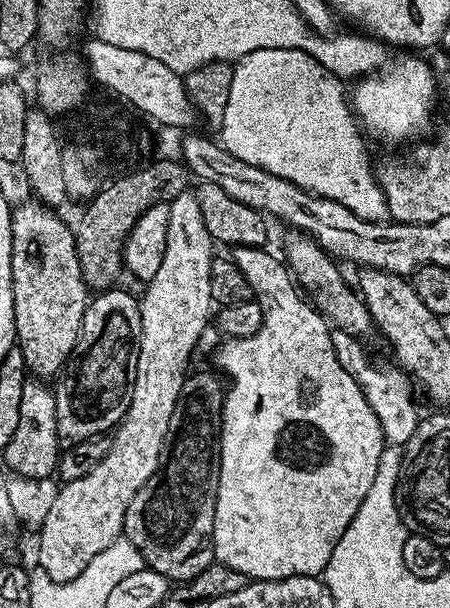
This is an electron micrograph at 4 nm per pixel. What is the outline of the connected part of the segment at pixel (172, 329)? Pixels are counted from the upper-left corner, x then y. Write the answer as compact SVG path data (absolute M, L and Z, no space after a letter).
M187 190L181 192L175 200L169 201L170 209L168 210L168 242L164 248L164 259L160 262L160 270L156 270L156 274L145 285L146 293L141 293L140 303L138 309L140 310L140 342L138 343L138 357L136 358L136 382L132 390L132 402L130 409L126 412L126 416L122 419L122 423L113 429L112 439L110 440L110 449L104 455L98 465L93 466L88 474L84 474L82 478L76 478L75 481L68 481L59 487L56 494L56 502L52 502L52 506L48 509L48 518L44 518L41 528L37 529L36 536L38 536L38 562L37 567L47 572L51 580L58 583L66 583L70 579L76 578L88 562L100 554L102 550L106 550L114 540L119 539L123 535L122 527L124 526L124 518L128 506L132 502L132 498L136 498L138 491L144 486L144 482L148 482L148 478L152 478L152 474L156 474L158 465L162 463L164 457L162 455L162 447L166 441L168 434L168 422L172 418L172 410L176 406L176 402L182 396L182 387L188 375L186 367L190 364L190 355L194 352L194 347L198 344L198 339L202 336L202 331L206 328L206 323L211 323L212 320L212 305L214 299L212 298L212 282L210 275L212 274L212 262L216 255L215 241L211 240L208 234L208 226L204 226L204 218L200 214L200 202L197 195L193 191Z

